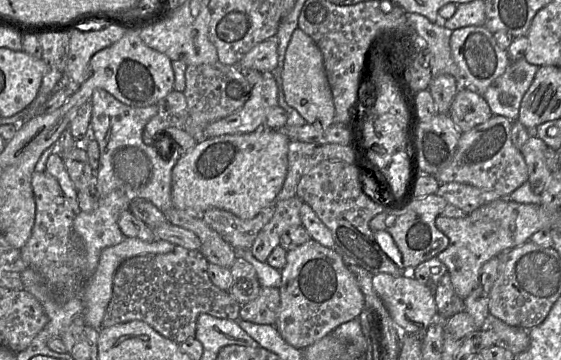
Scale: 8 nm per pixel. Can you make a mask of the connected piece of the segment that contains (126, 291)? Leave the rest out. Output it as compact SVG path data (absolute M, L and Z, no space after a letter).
M177 245L169 253L141 255L125 260L113 276L112 297L102 327L139 320L180 344L195 337L197 318L201 314L237 320L242 305L228 291L219 289L211 282L208 267L209 262L200 250L188 250Z

